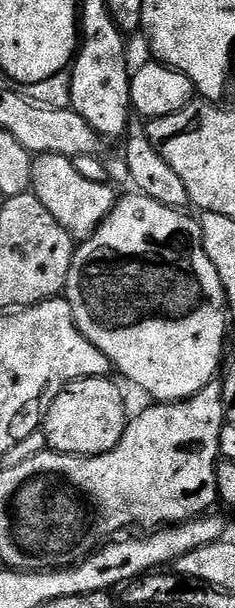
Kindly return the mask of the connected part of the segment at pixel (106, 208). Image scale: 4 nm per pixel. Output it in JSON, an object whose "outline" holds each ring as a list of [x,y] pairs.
{"outline":[[[38,154],[33,158],[33,185],[31,193],[67,228],[78,243],[86,242],[107,220],[107,216],[117,205],[119,194],[112,190],[112,185],[95,184],[95,180],[87,180],[79,176],[79,168],[75,168],[73,159],[58,154]]]}

